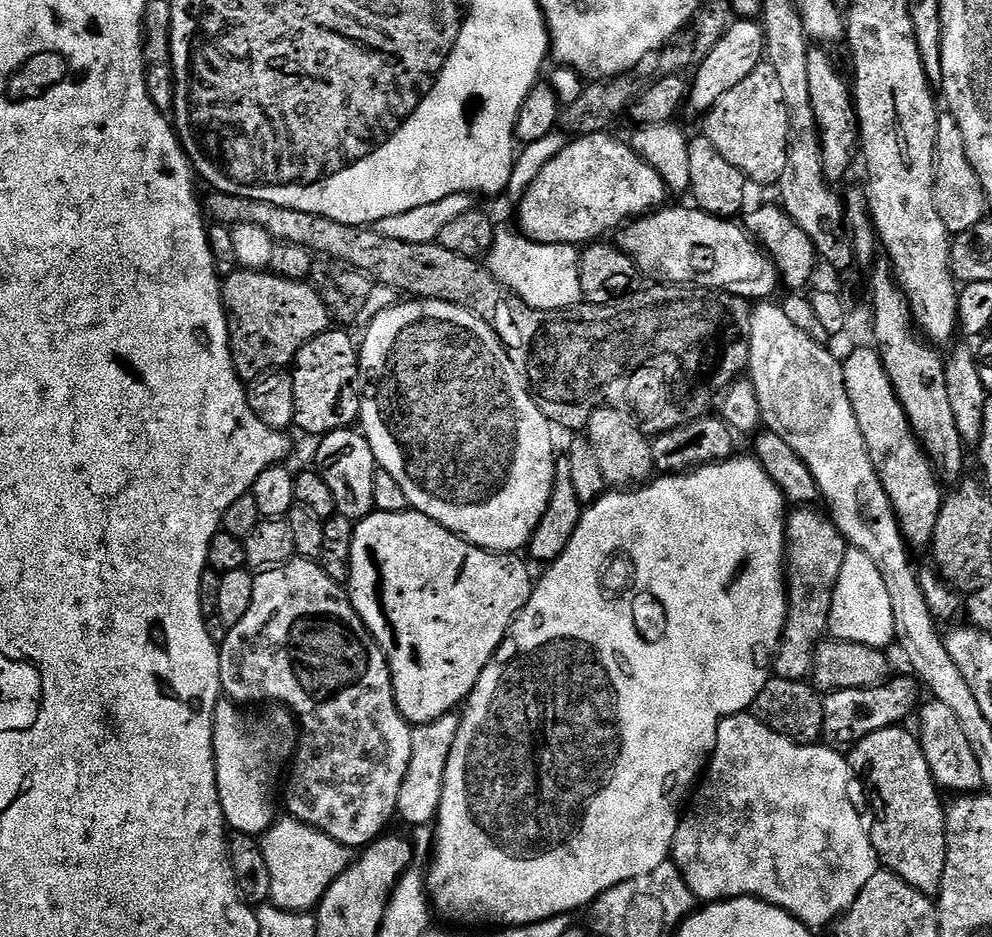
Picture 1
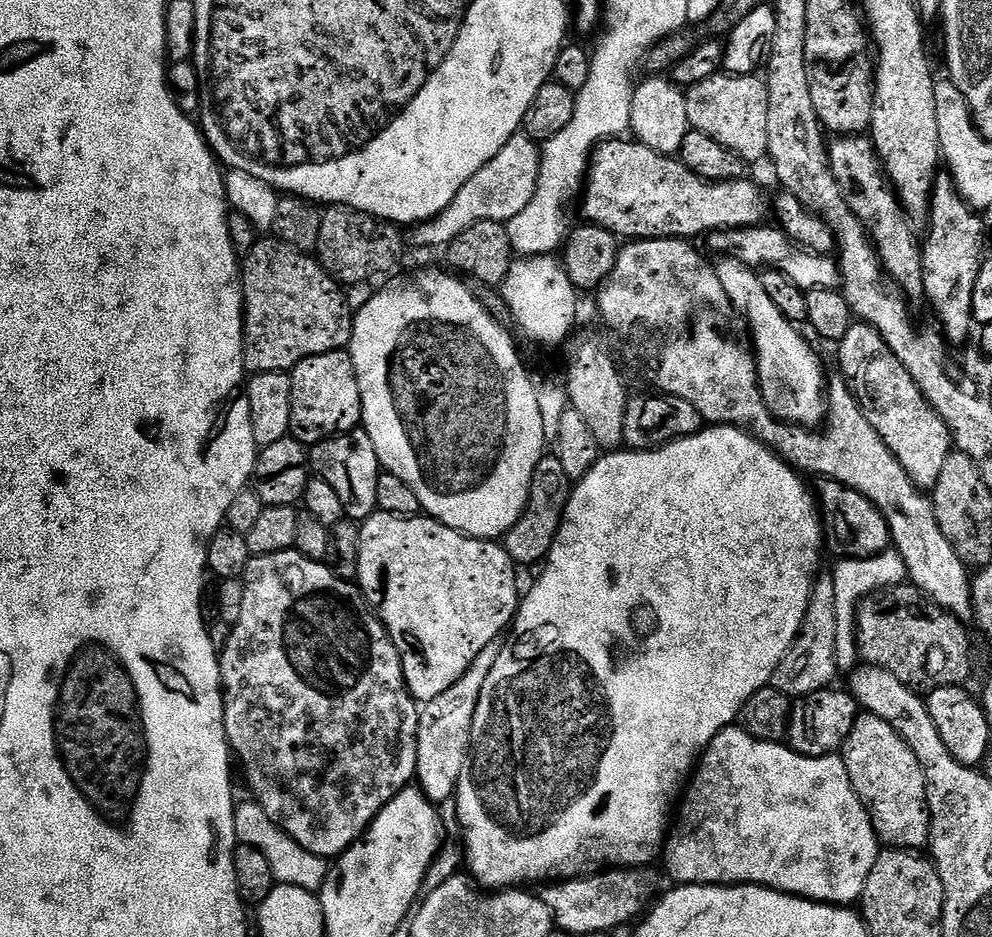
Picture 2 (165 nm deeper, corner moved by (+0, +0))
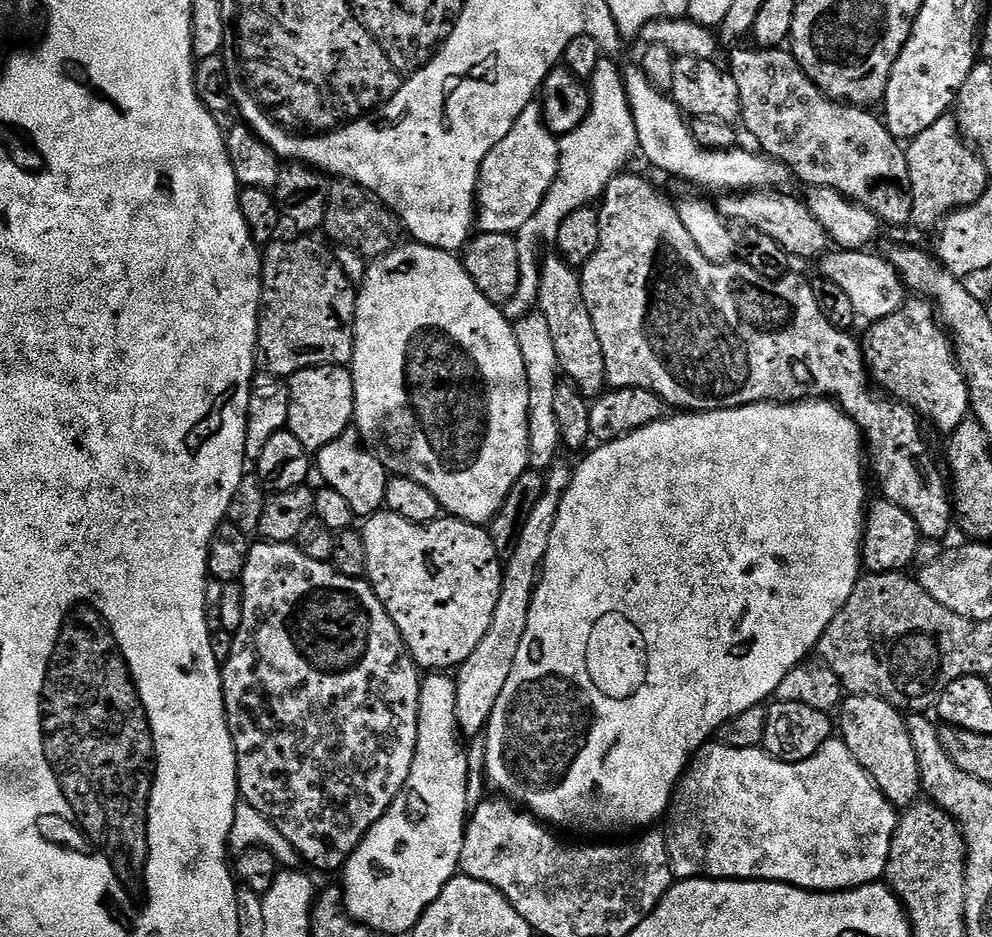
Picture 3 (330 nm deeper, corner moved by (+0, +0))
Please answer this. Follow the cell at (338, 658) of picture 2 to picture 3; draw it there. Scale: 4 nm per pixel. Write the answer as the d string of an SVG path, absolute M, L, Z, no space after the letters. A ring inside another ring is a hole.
M295 543L252 544L246 558L246 570L238 583L244 589L242 602L242 626L231 637L232 649L228 661L222 664L224 677L224 709L228 715L228 729L236 751L236 782L243 803L254 806L298 850L301 861L309 869L321 868L324 872L343 869L362 838L372 829L374 822L386 814L394 798L404 789L406 778L410 778L410 766L414 762L418 742L418 698L420 697L421 669L408 653L398 626L376 597L376 592L367 579L346 578L346 574L336 571L331 563L314 558L306 558Z

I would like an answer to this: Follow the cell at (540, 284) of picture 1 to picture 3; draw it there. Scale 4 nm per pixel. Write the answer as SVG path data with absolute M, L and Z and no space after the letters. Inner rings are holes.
M529 314L515 321L518 350L522 350L522 362L528 379L528 467L545 470L556 460L556 451L561 451L560 431L554 418L554 390L558 383L558 358L550 338L549 327L540 314Z

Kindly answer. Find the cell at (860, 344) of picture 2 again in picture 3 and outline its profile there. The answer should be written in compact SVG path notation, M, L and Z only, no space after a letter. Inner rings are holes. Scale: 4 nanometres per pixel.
M912 298L905 303L904 307L899 308L894 314L890 314L886 318L881 320L871 321L867 325L868 333L862 336L862 353L864 355L864 366L868 369L871 379L874 381L877 389L883 390L891 399L904 404L905 407L912 409L916 413L917 417L929 420L938 431L944 432L943 434L951 434L952 431L958 427L964 420L969 419L970 405L972 403L972 393L968 386L968 381L964 378L964 371L960 368L959 359L954 351L953 341L950 339L947 331L942 327L937 313L934 311L933 305L924 298Z

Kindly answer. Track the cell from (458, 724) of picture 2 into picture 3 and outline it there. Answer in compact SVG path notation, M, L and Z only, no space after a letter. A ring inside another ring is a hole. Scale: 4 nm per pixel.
M525 534L518 538L514 550L506 558L506 563L502 568L504 577L498 594L498 604L494 606L494 616L490 618L490 630L486 630L486 638L478 642L474 654L466 658L466 662L460 665L454 676L456 722L461 737L479 737L487 728L488 719L494 710L494 702L498 702L498 694L502 694L502 686L506 686L506 678L510 678L510 670L514 670L514 658L518 654L522 634L526 634L532 594L536 590L538 573L546 558L547 549L547 535Z

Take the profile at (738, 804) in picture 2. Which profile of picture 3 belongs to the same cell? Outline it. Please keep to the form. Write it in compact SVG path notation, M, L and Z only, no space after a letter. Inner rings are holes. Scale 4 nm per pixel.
M833 738L823 744L810 758L802 762L782 762L775 760L769 752L759 748L735 748L719 742L709 742L698 749L692 757L685 773L680 778L672 802L668 805L666 821L666 839L670 854L670 870L677 881L699 880L771 880L774 884L789 884L795 888L804 888L808 892L846 892L849 888L860 888L863 884L875 884L881 879L888 865L890 842L896 832L898 812L878 790L868 771L850 754L843 739Z

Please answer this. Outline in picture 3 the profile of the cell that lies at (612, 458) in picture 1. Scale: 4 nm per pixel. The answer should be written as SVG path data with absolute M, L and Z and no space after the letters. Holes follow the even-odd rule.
M551 255L541 261L537 309L549 327L559 371L568 375L565 377L583 396L595 398L606 388L606 366L601 343L598 342L590 312L581 294L579 273L561 260L559 255Z

